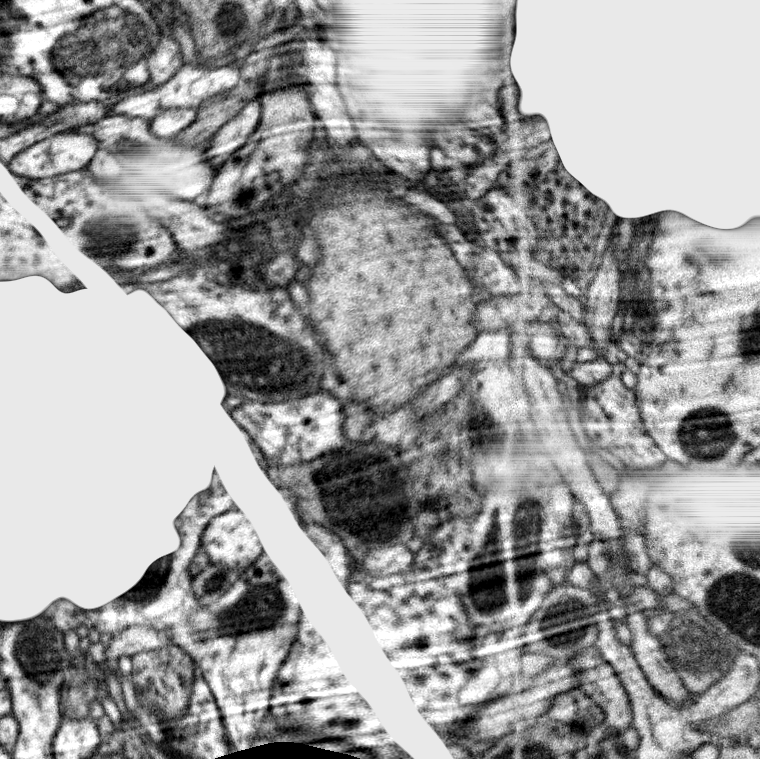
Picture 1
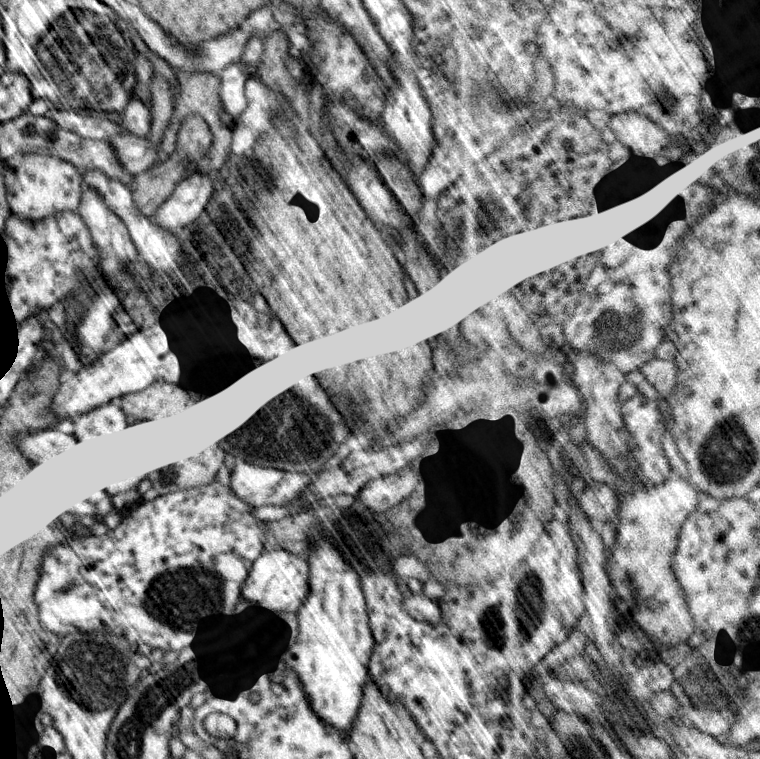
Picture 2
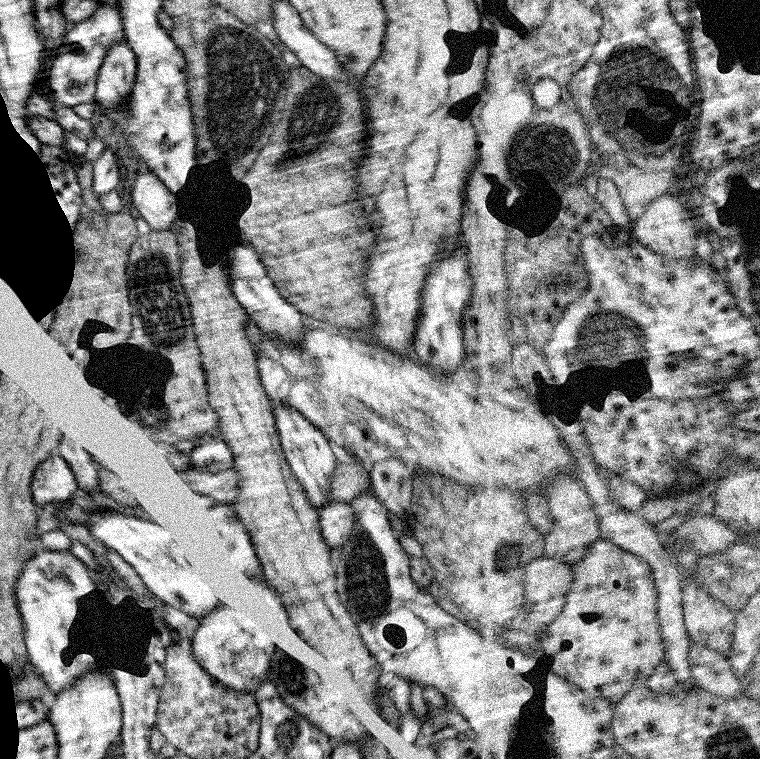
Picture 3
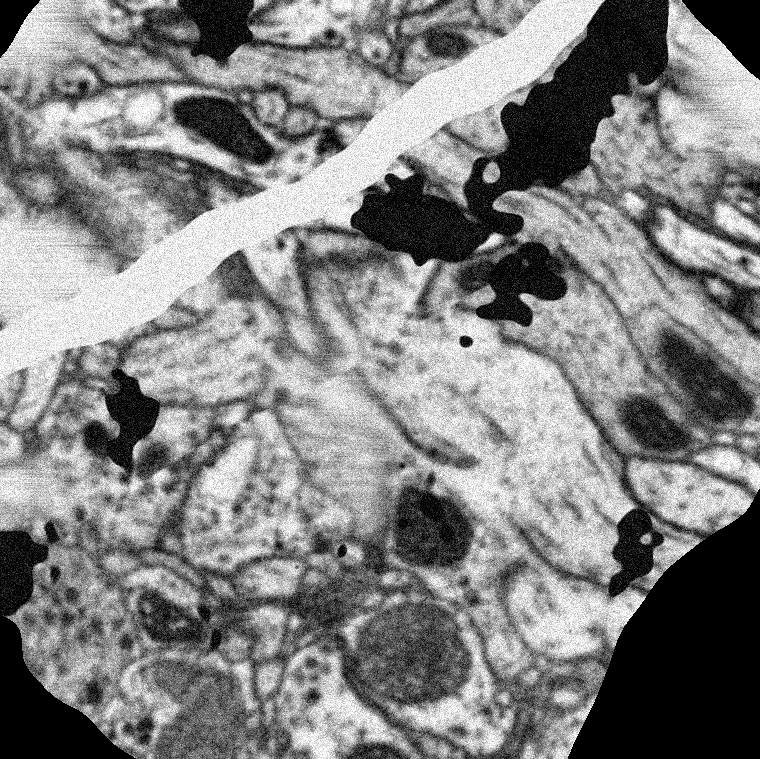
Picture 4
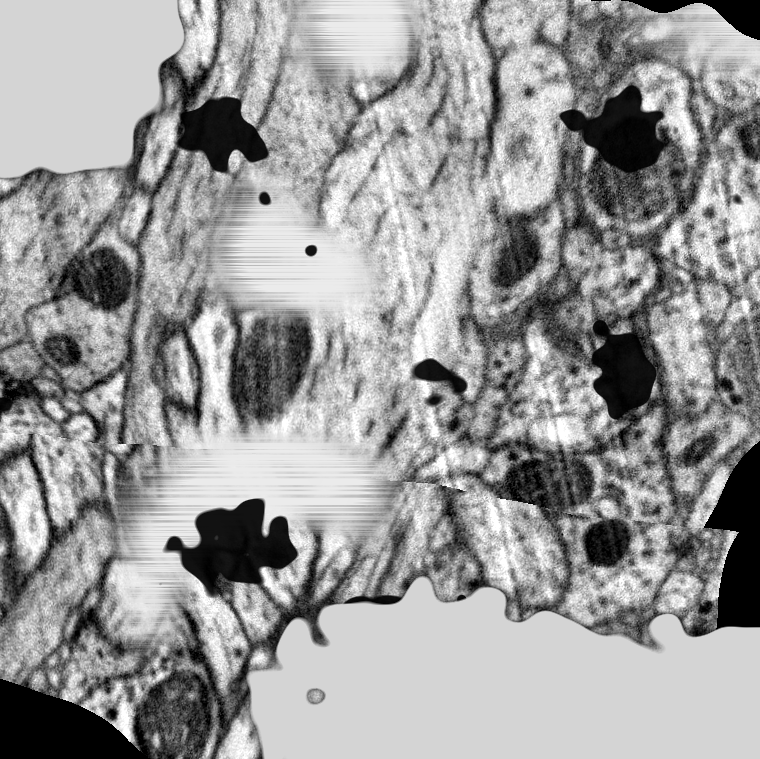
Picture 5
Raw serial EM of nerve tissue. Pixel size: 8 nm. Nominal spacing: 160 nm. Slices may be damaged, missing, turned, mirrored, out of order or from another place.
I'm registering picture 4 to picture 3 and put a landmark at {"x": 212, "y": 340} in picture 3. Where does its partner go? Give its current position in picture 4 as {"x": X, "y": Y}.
{"x": 489, "y": 174}

